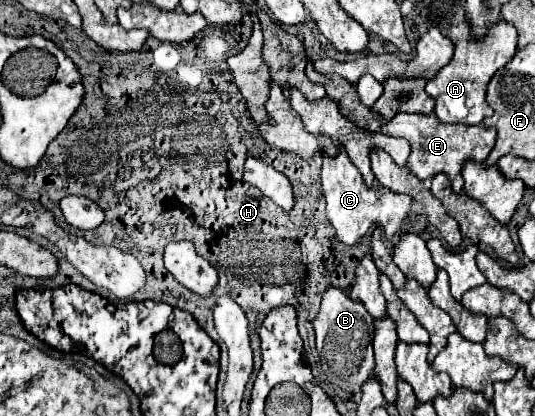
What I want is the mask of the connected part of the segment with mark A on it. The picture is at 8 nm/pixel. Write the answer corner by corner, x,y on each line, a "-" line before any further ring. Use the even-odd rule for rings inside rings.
499,20
493,24
483,38
475,38
471,34
469,22
451,24
443,28
445,36
453,40
455,54
445,64
435,78
431,78
425,86
425,92
435,98
435,114
445,124
481,124
483,118
493,116
493,110
485,102
485,88
499,68
503,68
517,50
517,30
513,24
505,24
505,20

